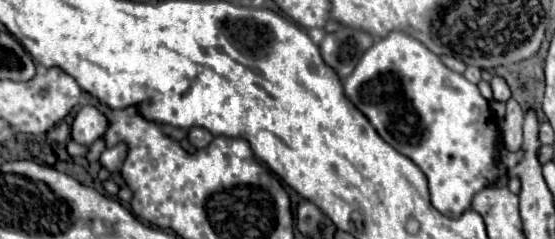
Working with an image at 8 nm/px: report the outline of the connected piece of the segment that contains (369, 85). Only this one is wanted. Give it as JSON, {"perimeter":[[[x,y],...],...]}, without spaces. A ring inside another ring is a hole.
{"perimeter":[[[389,32],[387,38],[381,38],[363,54],[357,68],[343,80],[343,86],[353,104],[371,120],[379,136],[425,172],[431,190],[431,204],[441,214],[459,218],[471,208],[475,192],[497,182],[499,128],[493,124],[495,116],[489,110],[489,102],[481,96],[475,84],[471,84],[463,74],[449,70],[431,50],[423,48],[419,40],[405,32]]]}

